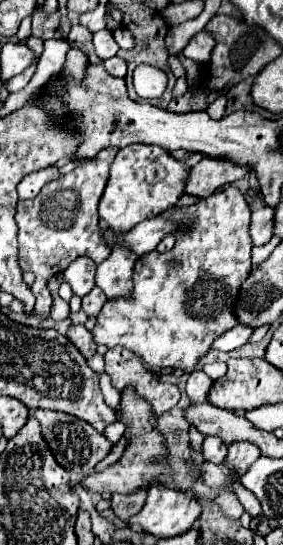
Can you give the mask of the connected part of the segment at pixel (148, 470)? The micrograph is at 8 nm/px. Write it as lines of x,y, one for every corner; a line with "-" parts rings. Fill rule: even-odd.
125,390
121,394
121,410
123,410
123,422
127,422
127,426
129,426
125,436
131,440
125,454
121,456
121,460
117,460
107,470
103,470
99,474
91,474
91,476
81,480
81,484
87,490
97,492
97,494
101,494
101,492
131,494
139,488
147,488
153,482
157,482
159,474
169,474
171,472
165,464
155,464
155,462
161,462
161,458
165,456
165,444
163,444
163,438
161,438
161,434
155,426
157,418
151,414
151,406
147,402
143,402
141,398
137,398
131,390

